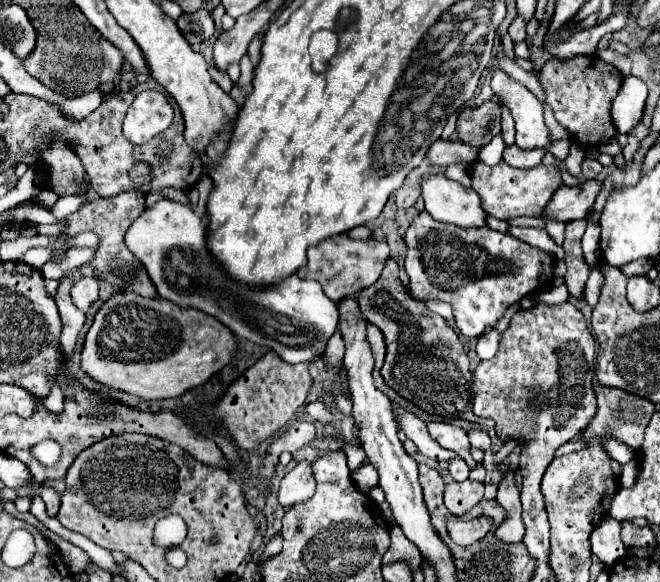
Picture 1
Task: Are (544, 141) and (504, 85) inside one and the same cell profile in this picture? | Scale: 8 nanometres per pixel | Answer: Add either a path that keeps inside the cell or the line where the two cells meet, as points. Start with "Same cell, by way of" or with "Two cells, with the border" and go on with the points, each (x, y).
Same cell, by way of (526, 112)

